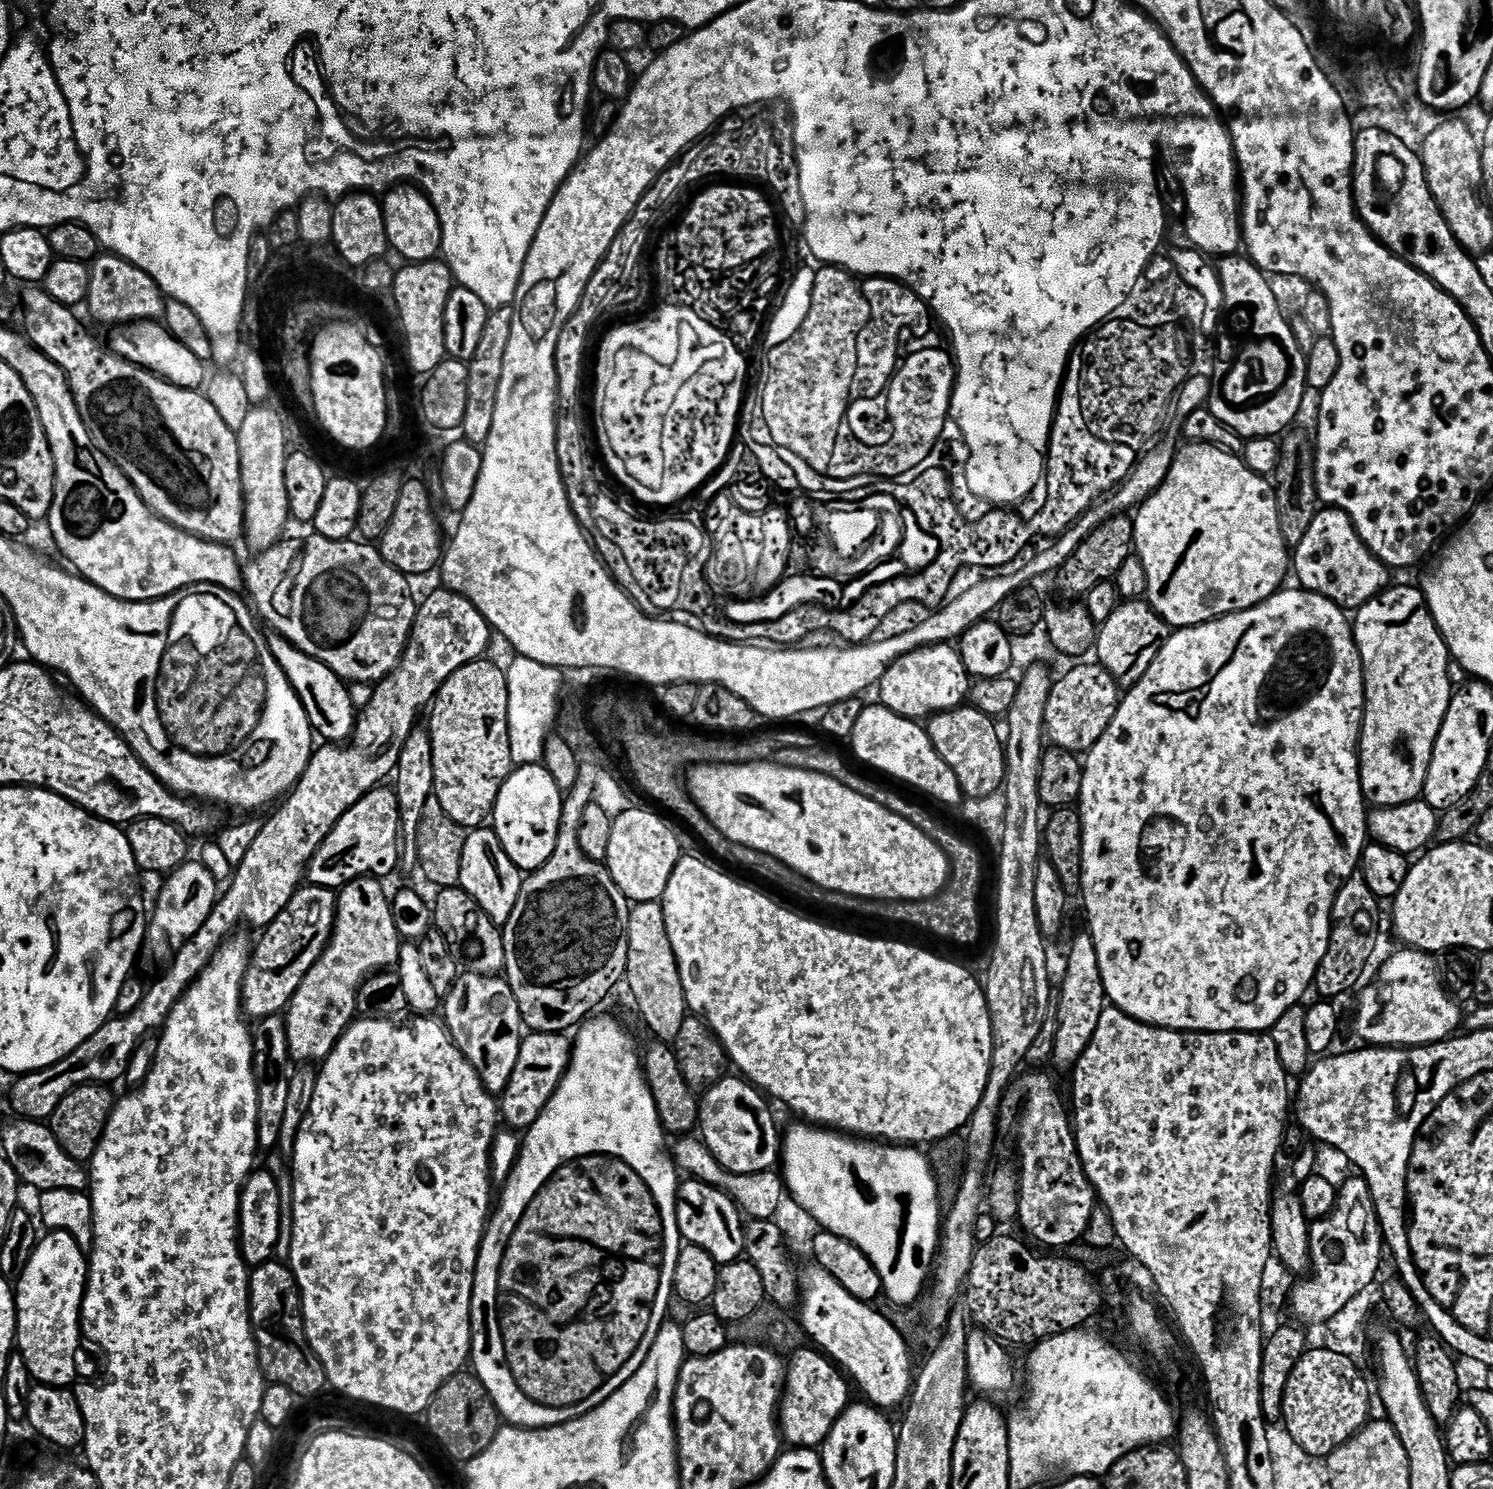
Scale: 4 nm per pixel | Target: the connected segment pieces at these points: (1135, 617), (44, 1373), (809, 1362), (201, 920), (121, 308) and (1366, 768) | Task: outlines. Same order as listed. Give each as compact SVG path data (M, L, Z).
M1129 599L1123 601L1107 622L1099 627L1094 654L1099 664L1115 677L1119 685L1129 688L1146 674L1171 633L1171 625L1153 611L1148 601Z
M49 1231L44 1235L39 1237L30 1263L14 1284L15 1347L37 1385L68 1388L78 1380L77 1363L82 1341L80 1311L84 1292L88 1289L89 1257L68 1232Z
M805 1346L791 1353L778 1409L783 1439L798 1448L819 1449L827 1440L834 1422L838 1422L840 1415L848 1408L850 1397L847 1383L845 1373L815 1347Z
M185 862L174 869L164 881L164 889L156 900L156 909L151 909L148 931L144 933L143 955L156 964L168 966L176 957L176 951L184 945L210 918L218 899L218 883L206 866L200 862Z
M101 254L91 261L90 286L86 309L100 324L107 326L119 326L122 324L135 324L138 320L159 321L164 312L166 297L160 288L138 266L134 266L129 260L115 254Z
M1408 584L1389 586L1373 600L1367 600L1361 608L1355 609L1352 632L1356 636L1356 645L1360 651L1360 661L1364 667L1364 723L1360 725L1360 785L1364 791L1365 801L1376 808L1393 808L1399 804L1408 804L1412 800L1421 799L1426 782L1426 774L1430 766L1430 758L1434 750L1434 742L1438 738L1438 730L1442 730L1442 722L1448 713L1448 707L1452 701L1454 683L1448 673L1450 657L1448 647L1444 641L1444 635L1438 630L1438 626L1432 617L1432 611L1428 609L1428 603L1424 597L1423 587L1411 588Z

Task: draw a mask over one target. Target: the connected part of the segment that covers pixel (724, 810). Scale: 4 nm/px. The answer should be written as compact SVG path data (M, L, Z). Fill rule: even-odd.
M761 762L758 764L697 764L689 768L686 773L686 787L688 793L692 795L693 803L697 808L703 810L708 821L729 842L742 848L753 848L762 854L778 858L783 864L790 866L795 872L802 874L810 882L814 882L826 890L841 892L843 896L858 896L861 900L891 902L893 900L931 900L933 896L940 895L948 886L950 865L948 863L948 853L944 851L942 845L931 840L922 830L918 830L918 826L914 826L906 818L886 810L886 806L882 806L870 798L862 798L862 794L842 786L842 782L838 782L829 776L814 774L806 770L794 770L786 766L778 766L774 762Z

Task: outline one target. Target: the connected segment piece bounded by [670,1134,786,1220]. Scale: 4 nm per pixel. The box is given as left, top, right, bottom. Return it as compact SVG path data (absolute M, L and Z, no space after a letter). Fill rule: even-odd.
M687 1134L679 1137L675 1142L670 1154L679 1171L683 1173L686 1171L688 1172L686 1174L693 1179L700 1180L728 1194L749 1219L773 1220L778 1216L777 1212L782 1204L783 1196L784 1198L786 1196L786 1189L783 1177L777 1171L771 1170L752 1175L730 1173L699 1137ZM675 1142L677 1143L675 1144Z

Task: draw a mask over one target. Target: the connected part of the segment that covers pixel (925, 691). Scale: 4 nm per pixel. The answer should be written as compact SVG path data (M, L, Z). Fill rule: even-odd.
M951 643L929 644L926 648L919 648L910 654L898 657L888 667L886 674L880 680L878 685L879 692L879 703L883 707L889 708L894 714L905 716L907 720L920 722L925 718L935 717L939 713L959 709L969 699L970 677L966 666L962 662L959 651Z

